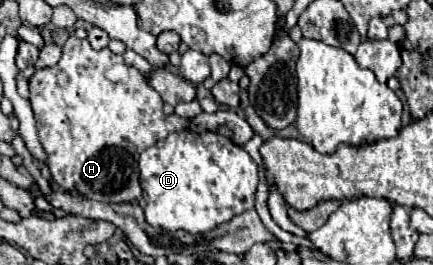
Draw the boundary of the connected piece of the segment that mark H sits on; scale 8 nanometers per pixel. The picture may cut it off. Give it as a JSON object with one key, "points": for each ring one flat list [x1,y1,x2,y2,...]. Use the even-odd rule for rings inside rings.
{"points":[[71,36,63,46,61,60,55,66,41,68,31,76,29,100,35,112,39,140,47,152,47,166,55,184,59,184,63,190,77,190,79,194,99,202,137,202,141,196,137,166,139,154,171,132,189,128,189,122,175,114,165,116,161,96,147,84,145,76,137,68,127,66,127,78,111,80,109,70,115,64,123,64,119,54,113,54,109,48,93,50,87,40]]}

